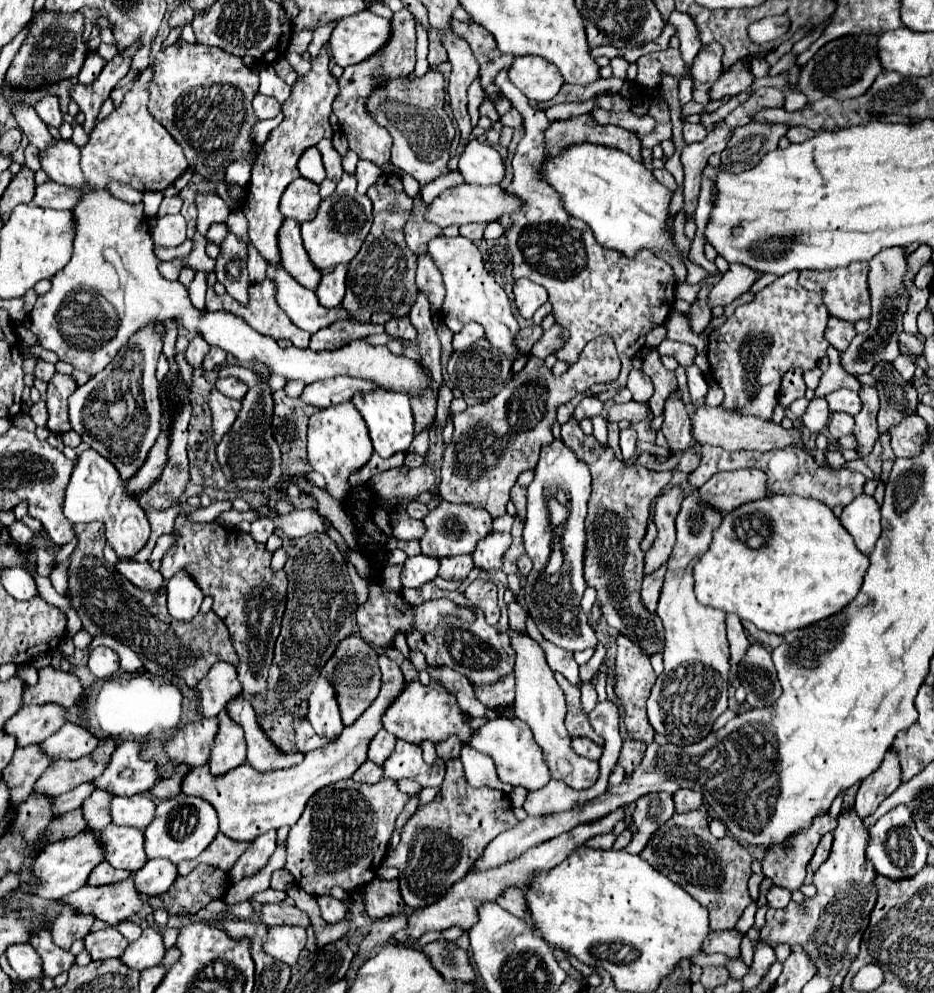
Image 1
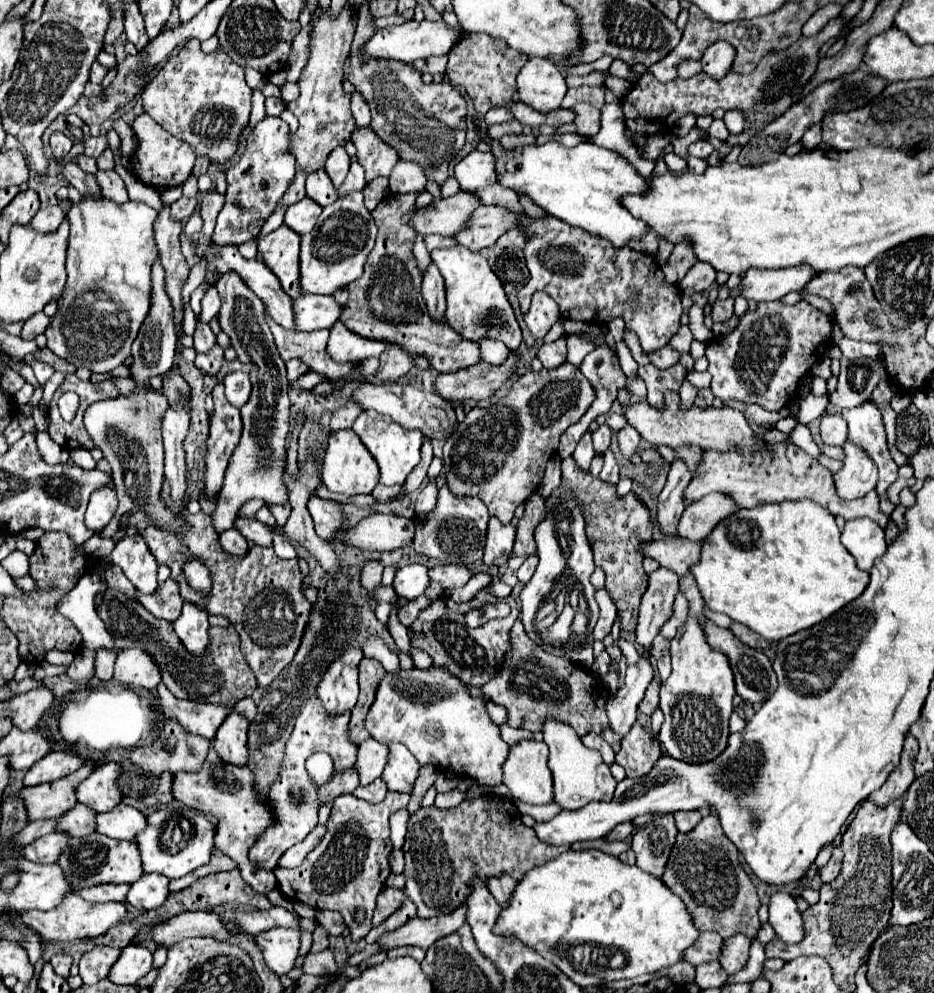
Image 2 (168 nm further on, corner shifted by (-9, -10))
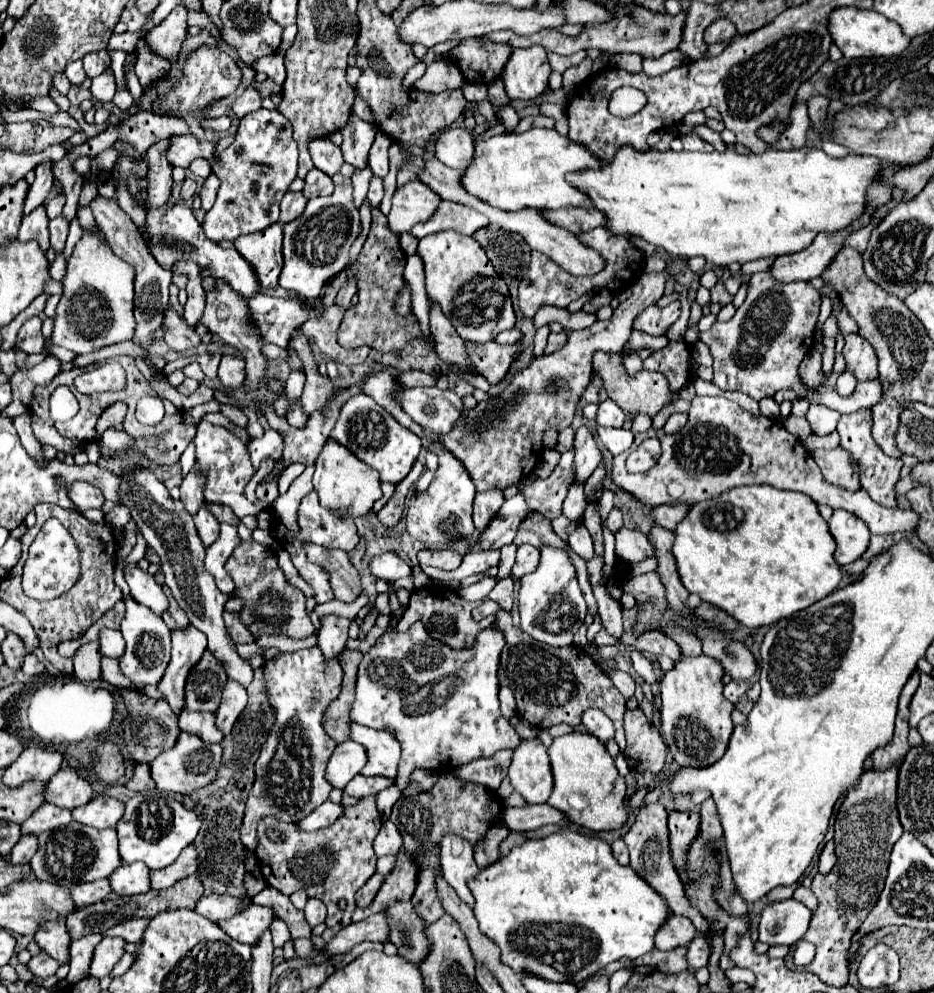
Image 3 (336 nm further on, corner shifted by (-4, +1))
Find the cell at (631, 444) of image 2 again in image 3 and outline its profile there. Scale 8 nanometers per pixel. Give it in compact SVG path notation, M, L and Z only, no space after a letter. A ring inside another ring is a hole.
M607 398L607 400L599 402L599 410L597 410L595 420L597 420L599 426L619 428L625 422L625 412L611 398Z

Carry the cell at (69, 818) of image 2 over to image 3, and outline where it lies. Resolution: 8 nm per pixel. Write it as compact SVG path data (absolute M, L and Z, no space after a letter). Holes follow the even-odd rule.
M41 804L37 812L33 812L25 822L21 822L23 834L41 834L45 830L61 828L71 822L71 812L57 808L53 804Z

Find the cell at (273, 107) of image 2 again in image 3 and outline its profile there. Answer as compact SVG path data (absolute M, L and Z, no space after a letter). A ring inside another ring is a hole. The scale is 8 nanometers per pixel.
M249 86L249 88L233 102L231 110L233 110L233 114L235 114L237 118L243 118L245 114L259 110L259 108L261 108L261 100L263 100L261 94L259 94L255 88Z

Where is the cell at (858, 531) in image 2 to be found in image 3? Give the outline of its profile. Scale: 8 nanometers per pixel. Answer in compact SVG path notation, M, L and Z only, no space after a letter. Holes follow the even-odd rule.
M835 510L827 524L837 544L835 554L833 554L837 562L851 564L857 558L861 558L861 554L869 546L869 536L871 536L865 522L859 522L859 518L855 518L853 514L845 510Z

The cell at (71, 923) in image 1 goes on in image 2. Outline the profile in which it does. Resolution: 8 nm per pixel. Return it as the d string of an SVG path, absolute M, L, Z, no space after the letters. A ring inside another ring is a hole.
M56 953L52 955L50 959L50 965L54 967L54 971L62 977L68 977L70 975L70 967L72 967L72 957L68 953Z

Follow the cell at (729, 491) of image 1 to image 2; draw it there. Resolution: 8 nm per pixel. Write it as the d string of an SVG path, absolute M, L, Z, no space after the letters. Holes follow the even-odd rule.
M710 493L684 509L678 523L678 535L692 541L706 539L706 535L710 535L710 529L714 529L718 521L724 521L730 513L736 511L738 505L734 505L730 497L724 497L722 493Z

